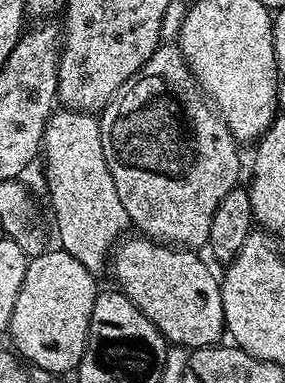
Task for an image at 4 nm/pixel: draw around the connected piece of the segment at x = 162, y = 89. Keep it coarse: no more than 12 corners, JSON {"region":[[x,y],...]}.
{"region":[[179,46],[99,112],[141,236],[203,248],[236,139]]}

